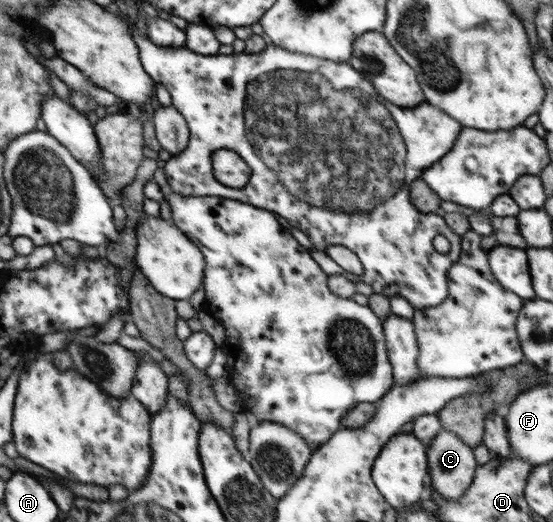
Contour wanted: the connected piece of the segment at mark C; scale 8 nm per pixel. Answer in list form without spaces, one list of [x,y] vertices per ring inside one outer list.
[[[440,427],[438,434],[434,435],[432,445],[427,447],[427,460],[429,473],[432,474],[431,481],[427,482],[429,488],[436,488],[435,492],[444,501],[458,501],[466,492],[466,488],[472,484],[475,470],[479,465],[476,462],[473,448],[464,443],[454,432]]]

